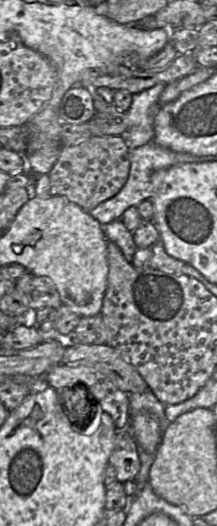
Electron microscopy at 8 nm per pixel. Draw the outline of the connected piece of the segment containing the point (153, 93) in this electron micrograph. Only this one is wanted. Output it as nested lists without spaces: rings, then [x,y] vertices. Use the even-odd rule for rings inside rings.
[[[159,83],[140,93],[133,94],[133,100],[128,113],[128,128],[120,135],[126,141],[130,151],[145,145],[154,139],[154,120],[160,110],[160,95],[167,84]]]

